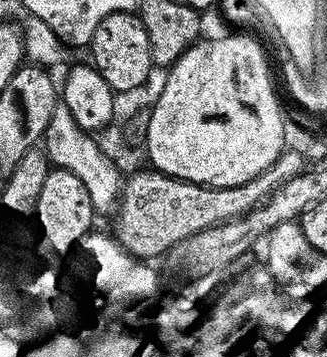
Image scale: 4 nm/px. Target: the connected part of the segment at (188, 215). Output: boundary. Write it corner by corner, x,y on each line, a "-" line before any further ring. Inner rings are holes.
288,149
282,151
259,176
235,186
201,186
145,168
145,171
124,179
115,212
115,238
127,253
140,260
162,257
190,235
260,207
280,185
300,174
304,168
303,155

